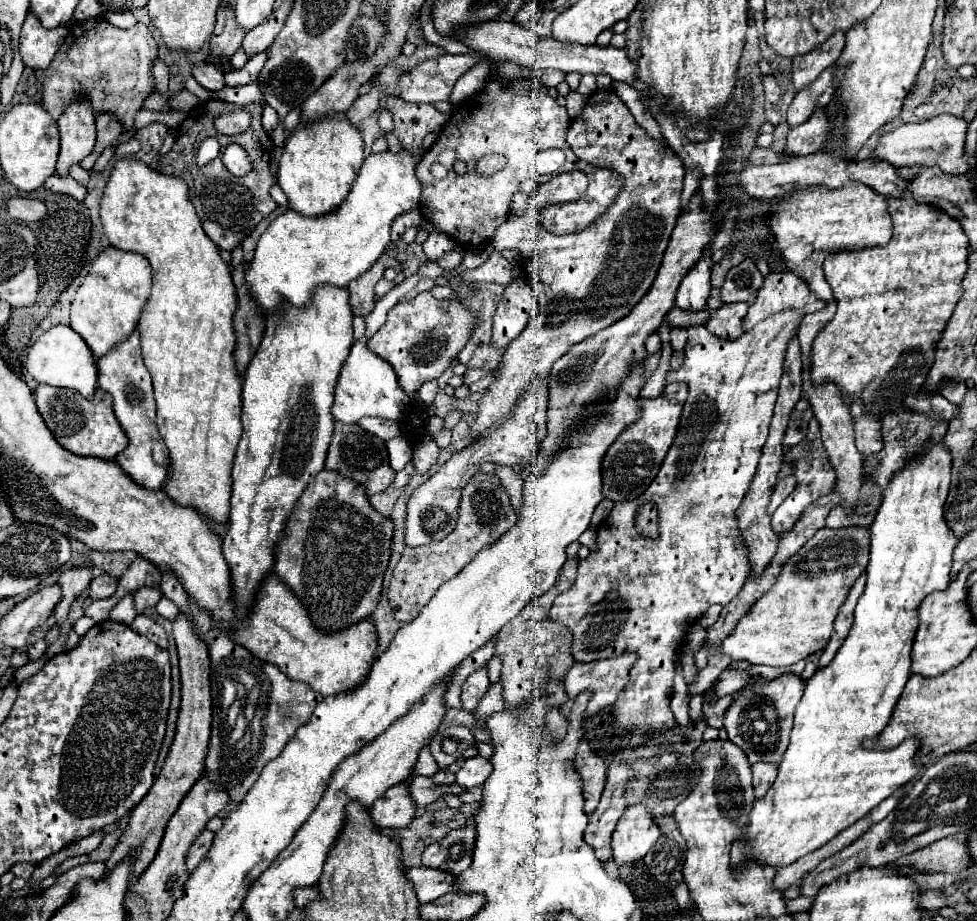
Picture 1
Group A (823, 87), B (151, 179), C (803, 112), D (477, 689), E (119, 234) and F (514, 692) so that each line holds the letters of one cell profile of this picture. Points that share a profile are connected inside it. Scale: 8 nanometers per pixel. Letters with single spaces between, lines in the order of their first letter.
A C
B E
D
F

